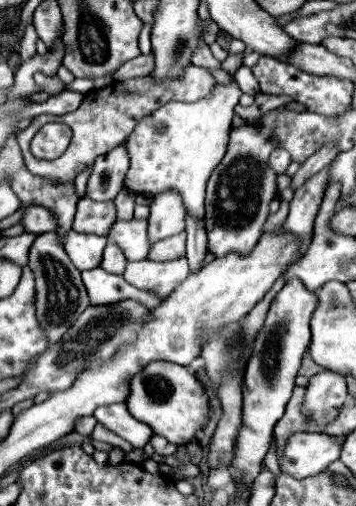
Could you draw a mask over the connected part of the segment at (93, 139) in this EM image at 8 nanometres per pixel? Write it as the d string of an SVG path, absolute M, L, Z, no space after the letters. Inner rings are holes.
M188 65L188 69L184 71L184 77L178 77L174 81L156 81L152 75L148 75L148 77L136 77L132 81L116 81L116 83L104 87L104 89L90 91L90 93L86 93L82 105L76 111L66 113L62 117L40 115L32 121L30 127L26 127L18 135L18 143L20 143L22 155L24 155L24 163L26 163L30 173L40 175L40 177L44 177L52 183L72 183L78 173L82 173L88 165L90 167L94 165L96 157L100 157L100 155L112 151L114 147L122 145L128 139L128 133L136 127L136 123L144 115L152 113L154 109L158 109L160 105L164 105L168 101L198 101L200 97L208 97L214 83L216 83L214 77L206 69ZM50 121L72 125L74 137L72 137L70 147L66 149L66 153L62 157L58 157L54 161L42 161L42 159L36 159L30 153L30 142L34 135L40 131L42 125L50 123Z

